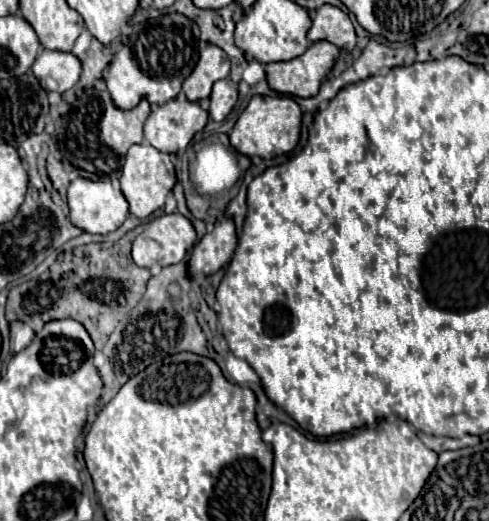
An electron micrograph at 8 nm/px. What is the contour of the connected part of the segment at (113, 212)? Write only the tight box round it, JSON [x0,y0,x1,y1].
[68,177,130,235]

